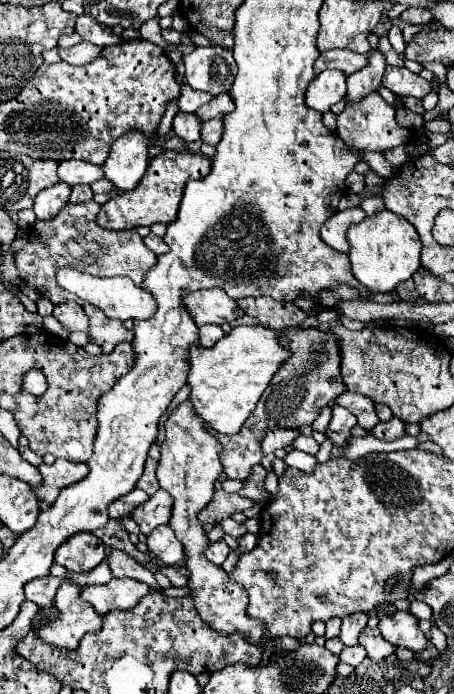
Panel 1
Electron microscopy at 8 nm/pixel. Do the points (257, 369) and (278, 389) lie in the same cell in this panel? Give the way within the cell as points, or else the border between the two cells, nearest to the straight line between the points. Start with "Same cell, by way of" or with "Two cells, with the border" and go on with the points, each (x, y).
Two cells, with the border (215, 434), (238, 434), (245, 420), (257, 407), (265, 388), (270, 384), (280, 365), (290, 356), (290, 350), (280, 345), (279, 339), (282, 332)

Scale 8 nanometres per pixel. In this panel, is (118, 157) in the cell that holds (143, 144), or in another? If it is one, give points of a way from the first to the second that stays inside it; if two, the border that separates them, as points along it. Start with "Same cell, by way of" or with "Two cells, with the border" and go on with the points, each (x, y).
Same cell, by way of (130, 150)

